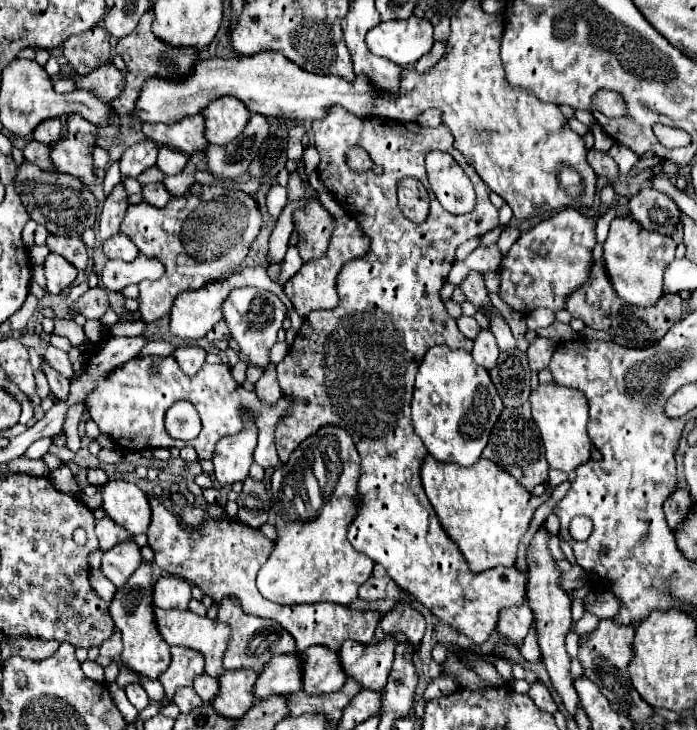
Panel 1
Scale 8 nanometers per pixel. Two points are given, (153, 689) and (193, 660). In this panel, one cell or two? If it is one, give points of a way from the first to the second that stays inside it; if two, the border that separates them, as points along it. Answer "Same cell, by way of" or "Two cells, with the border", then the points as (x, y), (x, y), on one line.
Two cells, with the border (159, 679), (161, 685), (165, 688), (165, 698), (164, 701), (161, 703), (162, 706)

